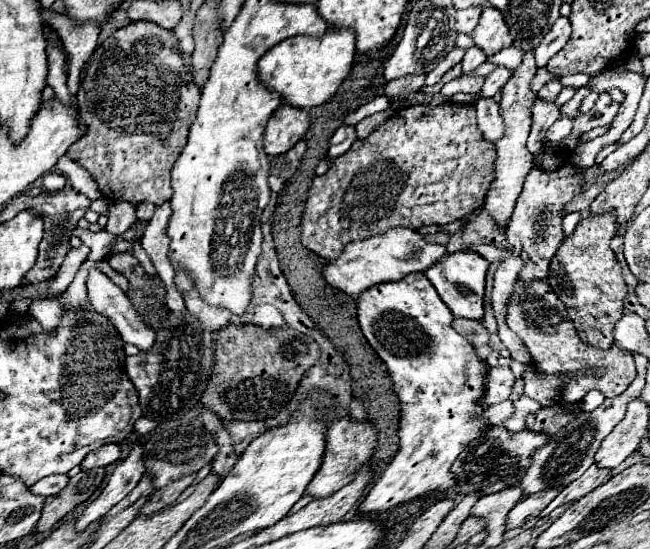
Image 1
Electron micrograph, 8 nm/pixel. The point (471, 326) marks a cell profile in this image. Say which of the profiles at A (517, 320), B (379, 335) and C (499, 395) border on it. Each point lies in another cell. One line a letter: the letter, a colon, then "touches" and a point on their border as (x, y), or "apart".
A: apart
B: touches (461, 334)
C: apart

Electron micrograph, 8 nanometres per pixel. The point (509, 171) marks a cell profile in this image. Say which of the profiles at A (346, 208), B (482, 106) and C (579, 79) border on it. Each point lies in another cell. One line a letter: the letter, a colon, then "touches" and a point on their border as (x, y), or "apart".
A: touches (491, 175)
B: touches (502, 123)
C: apart

